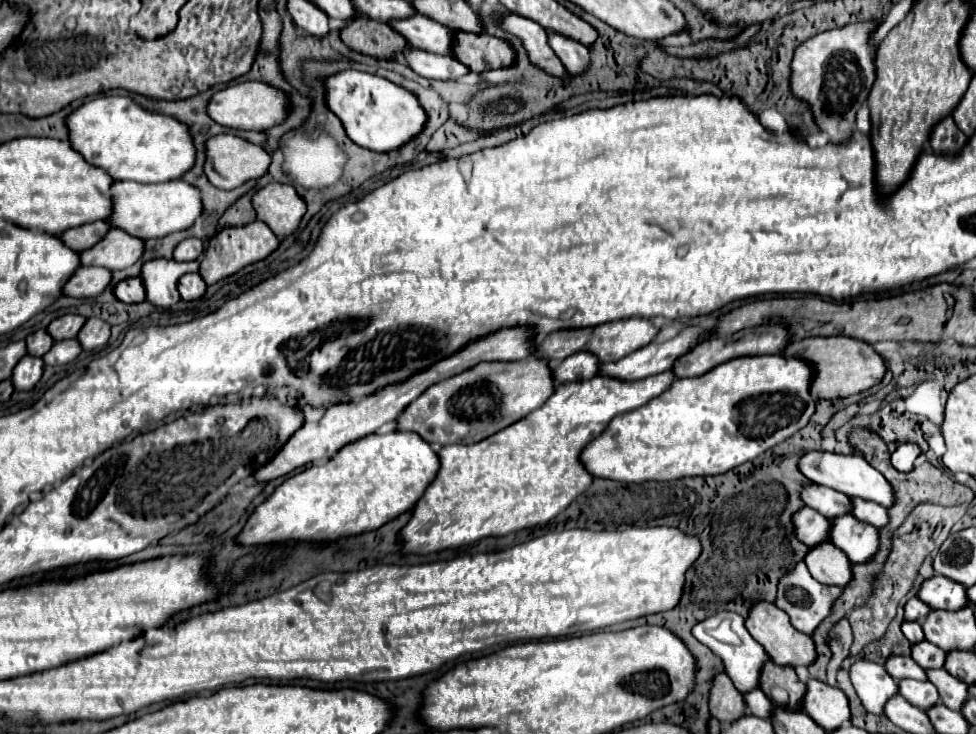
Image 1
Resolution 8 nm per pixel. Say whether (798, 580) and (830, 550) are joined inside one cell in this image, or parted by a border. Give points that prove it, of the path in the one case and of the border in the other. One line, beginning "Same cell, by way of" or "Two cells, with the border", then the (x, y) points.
Two cells, with the border (805, 562), (807, 564), (807, 567), (809, 568), (809, 571), (811, 572), (811, 575), (817, 581), (819, 581), (820, 584), (837, 586), (843, 589)

